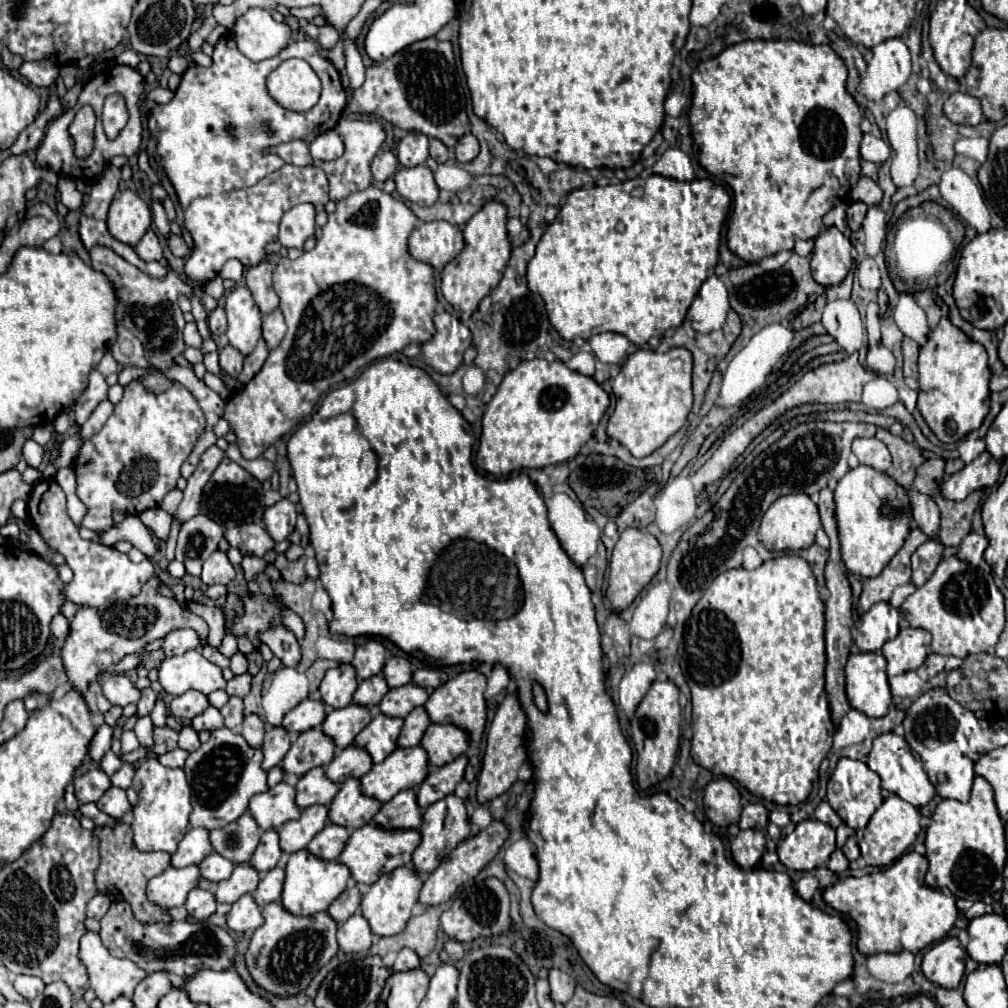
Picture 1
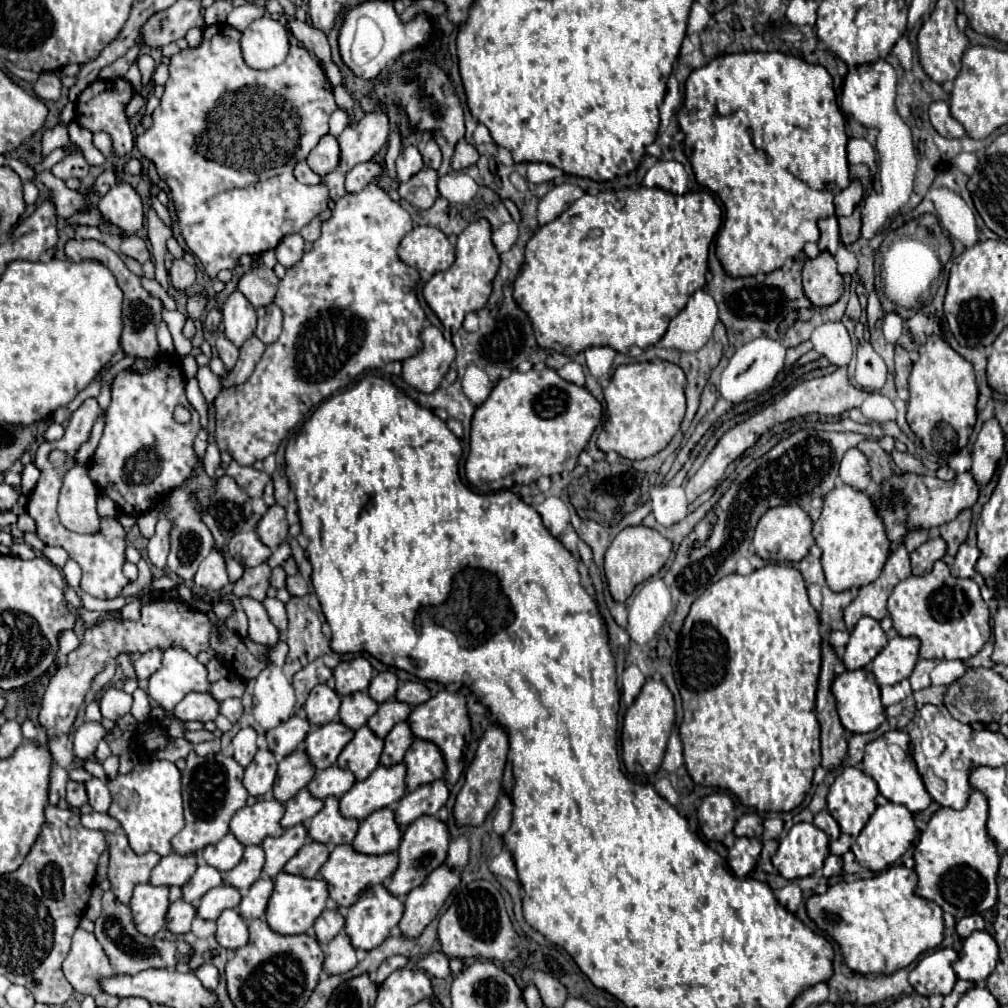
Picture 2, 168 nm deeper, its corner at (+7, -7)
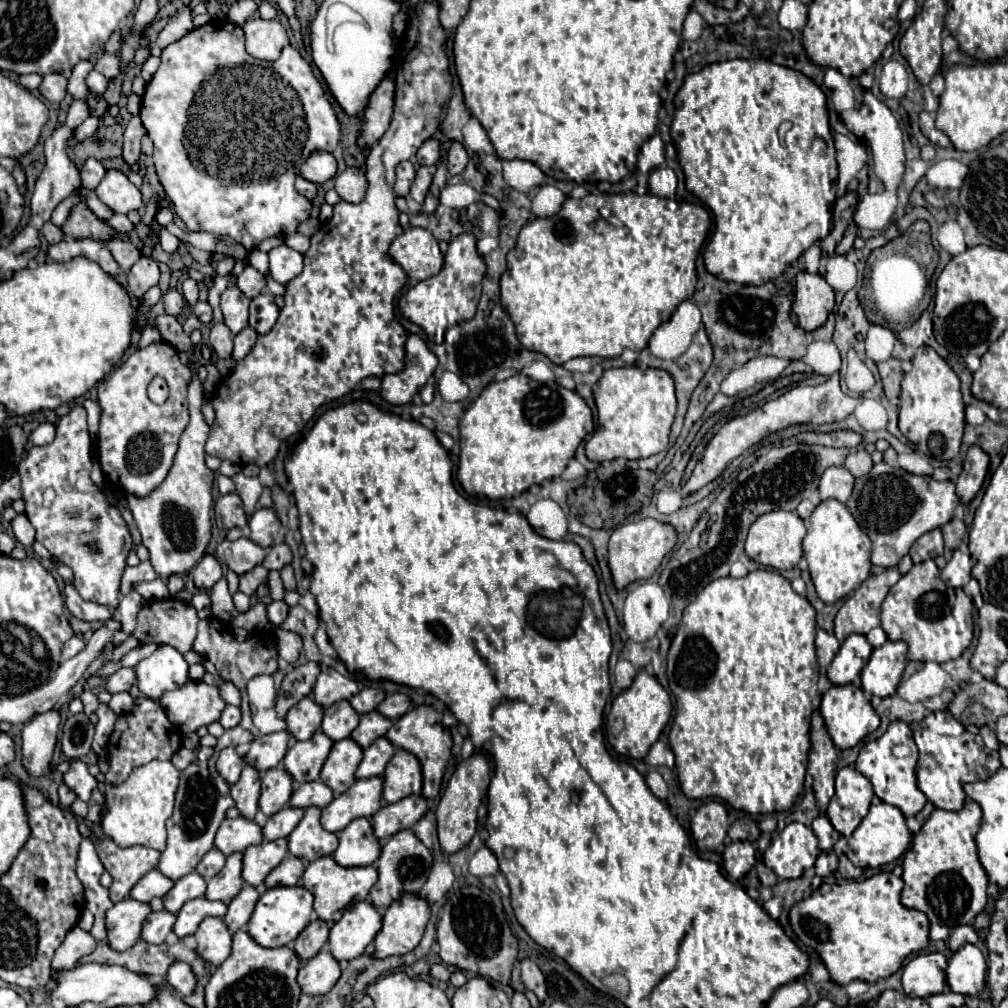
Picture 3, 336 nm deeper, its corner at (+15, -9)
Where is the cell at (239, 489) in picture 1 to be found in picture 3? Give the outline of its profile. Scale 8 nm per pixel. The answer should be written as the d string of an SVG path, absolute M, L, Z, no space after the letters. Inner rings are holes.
M226 494L226 496L218 498L214 504L214 512L216 512L216 524L224 530L244 528L248 522L238 494Z

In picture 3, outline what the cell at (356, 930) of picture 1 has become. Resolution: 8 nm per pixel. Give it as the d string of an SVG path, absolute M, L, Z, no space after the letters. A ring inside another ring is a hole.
M322 950L312 960L304 962L296 976L302 994L308 996L328 994L338 978L340 978L338 960L334 960L334 956L328 950Z

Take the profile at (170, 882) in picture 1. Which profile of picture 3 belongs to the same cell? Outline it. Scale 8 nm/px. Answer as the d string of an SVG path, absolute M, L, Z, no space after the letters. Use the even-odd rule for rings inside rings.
M124 898L122 902L114 904L106 912L106 932L108 932L108 946L116 952L132 948L134 942L140 938L142 924L150 914L148 904L140 904L136 900Z

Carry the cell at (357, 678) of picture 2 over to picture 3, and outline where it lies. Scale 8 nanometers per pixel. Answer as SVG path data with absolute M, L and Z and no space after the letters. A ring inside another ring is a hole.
M334 668L324 670L314 686L314 702L320 706L332 706L338 700L350 700L358 692L358 684L336 672Z

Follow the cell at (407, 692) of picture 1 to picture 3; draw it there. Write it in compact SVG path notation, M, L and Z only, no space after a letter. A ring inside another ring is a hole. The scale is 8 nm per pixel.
M372 710L372 712L368 712L368 716L360 716L360 724L350 734L350 738L360 748L368 748L376 738L384 736L390 726L392 726L392 722L388 718L380 716L380 712L376 712L376 710Z

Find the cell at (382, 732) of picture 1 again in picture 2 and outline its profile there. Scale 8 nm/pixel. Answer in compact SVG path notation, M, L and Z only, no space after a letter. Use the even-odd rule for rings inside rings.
M362 726L360 730L356 730L354 738L342 750L336 764L340 768L346 766L348 770L352 770L356 780L364 780L378 766L382 750L384 750L384 740L378 738L368 726Z

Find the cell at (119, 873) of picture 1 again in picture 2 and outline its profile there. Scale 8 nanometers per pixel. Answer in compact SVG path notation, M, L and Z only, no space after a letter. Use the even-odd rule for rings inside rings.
M122 830L106 834L106 842L110 846L110 866L108 866L108 880L112 886L112 892L116 898L130 906L132 892L136 884L144 884L150 880L152 868L158 864L160 856L156 852L148 854L134 854L134 850L128 846L128 838Z

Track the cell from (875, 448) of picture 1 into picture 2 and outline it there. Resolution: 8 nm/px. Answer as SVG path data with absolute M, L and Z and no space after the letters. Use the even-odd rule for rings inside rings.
M852 448L844 454L840 462L840 480L854 486L856 490L866 490L870 484L870 464L858 448Z

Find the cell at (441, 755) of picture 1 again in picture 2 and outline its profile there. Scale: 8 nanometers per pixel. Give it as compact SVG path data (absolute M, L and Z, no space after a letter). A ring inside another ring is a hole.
M414 738L412 746L408 748L404 762L408 766L408 790L418 788L420 784L428 784L434 780L444 778L446 774L446 762L440 752L440 748L422 738Z

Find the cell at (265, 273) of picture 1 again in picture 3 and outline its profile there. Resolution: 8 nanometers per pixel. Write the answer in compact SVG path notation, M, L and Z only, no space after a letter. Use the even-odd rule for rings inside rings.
M246 266L246 268L242 270L242 274L238 274L236 286L238 286L248 298L256 298L256 296L264 290L266 278L264 278L264 274L260 274L256 268Z

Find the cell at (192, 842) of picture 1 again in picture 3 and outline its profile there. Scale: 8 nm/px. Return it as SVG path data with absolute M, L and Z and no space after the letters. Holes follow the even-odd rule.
M152 870L138 880L138 884L130 890L128 896L138 902L150 902L154 896L164 896L172 888L172 884L174 882L160 874L160 870Z

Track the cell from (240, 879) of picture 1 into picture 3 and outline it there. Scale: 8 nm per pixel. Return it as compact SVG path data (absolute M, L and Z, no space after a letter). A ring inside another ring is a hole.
M206 898L188 900L188 904L184 904L184 908L176 916L174 934L178 938L190 936L190 934L196 932L196 928L200 926L200 922L204 918L208 918L208 916L222 918L224 912L226 912L226 904L224 902L212 902L212 900L206 900Z

